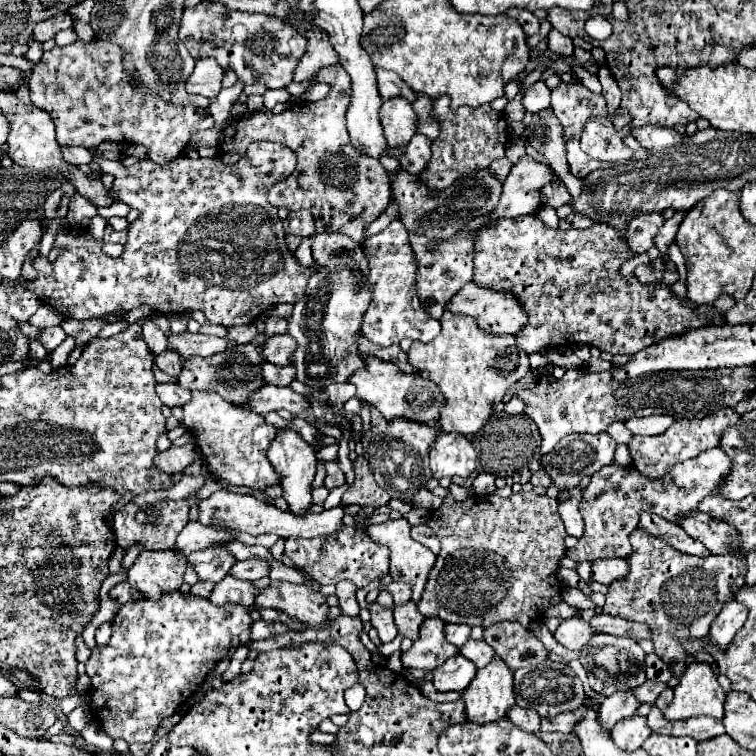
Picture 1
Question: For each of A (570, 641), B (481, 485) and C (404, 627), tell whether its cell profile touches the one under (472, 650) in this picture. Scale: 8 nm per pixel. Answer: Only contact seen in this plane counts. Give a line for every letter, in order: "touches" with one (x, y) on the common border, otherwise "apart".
A: apart
B: apart
C: apart

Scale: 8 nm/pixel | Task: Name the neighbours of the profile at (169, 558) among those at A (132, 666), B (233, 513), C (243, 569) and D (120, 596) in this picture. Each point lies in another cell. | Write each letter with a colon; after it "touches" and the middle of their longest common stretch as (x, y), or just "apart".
A: touches (161, 596)
B: apart
C: apart
D: touches (135, 589)

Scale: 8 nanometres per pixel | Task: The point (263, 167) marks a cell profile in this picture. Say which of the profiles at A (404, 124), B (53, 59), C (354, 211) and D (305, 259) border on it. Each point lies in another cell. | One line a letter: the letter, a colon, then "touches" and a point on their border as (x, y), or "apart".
A: apart
B: touches (165, 162)
C: touches (275, 182)
D: touches (300, 263)

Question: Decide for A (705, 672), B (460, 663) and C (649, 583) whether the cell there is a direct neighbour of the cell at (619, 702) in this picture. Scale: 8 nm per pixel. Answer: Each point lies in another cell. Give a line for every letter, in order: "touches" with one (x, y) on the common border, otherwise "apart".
A: apart
B: apart
C: apart

